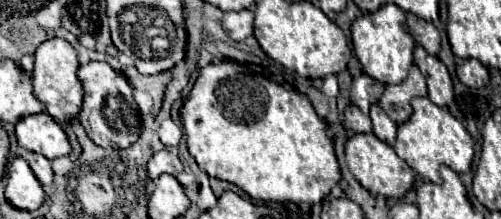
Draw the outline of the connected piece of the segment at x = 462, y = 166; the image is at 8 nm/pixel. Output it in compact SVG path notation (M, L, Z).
M416 97L412 99L412 115L406 123L398 125L398 137L394 143L394 151L422 177L426 177L432 183L440 183L440 171L438 167L444 163L456 173L470 171L472 157L474 157L474 141L466 127L452 117L446 109L434 105L428 97Z

